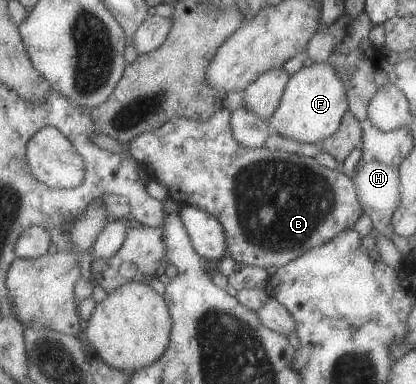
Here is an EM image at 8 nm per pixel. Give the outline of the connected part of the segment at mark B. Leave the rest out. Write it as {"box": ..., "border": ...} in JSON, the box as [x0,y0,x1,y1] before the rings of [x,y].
{"box":[129,108,365,267],"border":[[[223,108],[205,121],[175,118],[154,132],[141,134],[129,144],[130,152],[150,178],[168,187],[172,200],[181,206],[192,205],[214,215],[226,235],[227,256],[247,265],[285,267],[309,250],[326,244],[355,226],[365,211],[353,178],[339,169],[322,166],[313,157],[241,147],[234,140],[232,114],[231,110]]]}

